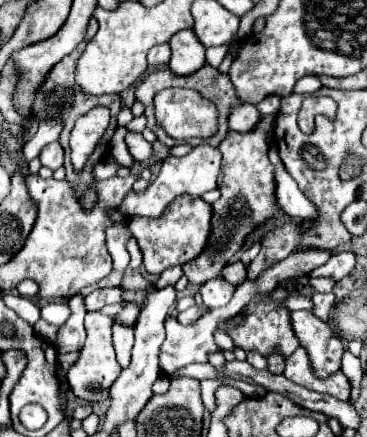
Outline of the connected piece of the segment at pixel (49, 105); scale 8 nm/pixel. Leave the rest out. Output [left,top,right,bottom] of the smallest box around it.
[32,17,120,153]

